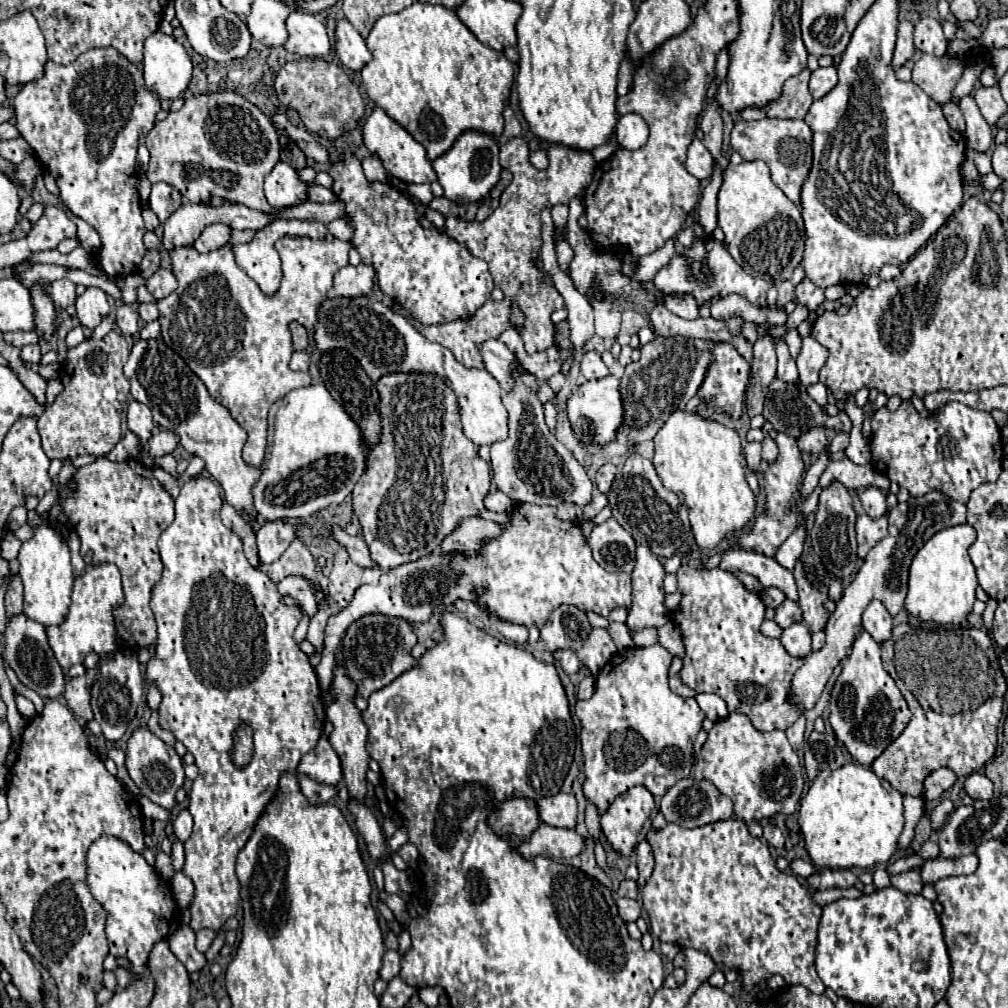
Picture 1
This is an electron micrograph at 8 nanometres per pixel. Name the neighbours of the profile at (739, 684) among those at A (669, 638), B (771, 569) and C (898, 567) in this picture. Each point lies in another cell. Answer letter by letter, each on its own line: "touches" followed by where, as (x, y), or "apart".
A: touches (681, 637)
B: touches (726, 570)
C: touches (789, 687)

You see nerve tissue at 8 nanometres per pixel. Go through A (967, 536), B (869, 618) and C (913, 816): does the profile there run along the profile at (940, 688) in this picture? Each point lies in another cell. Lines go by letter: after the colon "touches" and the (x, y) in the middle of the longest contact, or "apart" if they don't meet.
A: touches (949, 626)
B: touches (889, 637)
C: touches (912, 795)

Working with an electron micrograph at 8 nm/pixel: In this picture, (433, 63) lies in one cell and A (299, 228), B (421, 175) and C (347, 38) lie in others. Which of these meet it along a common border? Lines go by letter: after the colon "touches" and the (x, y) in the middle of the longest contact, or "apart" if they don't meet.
A: apart
B: touches (406, 131)
C: touches (368, 51)

